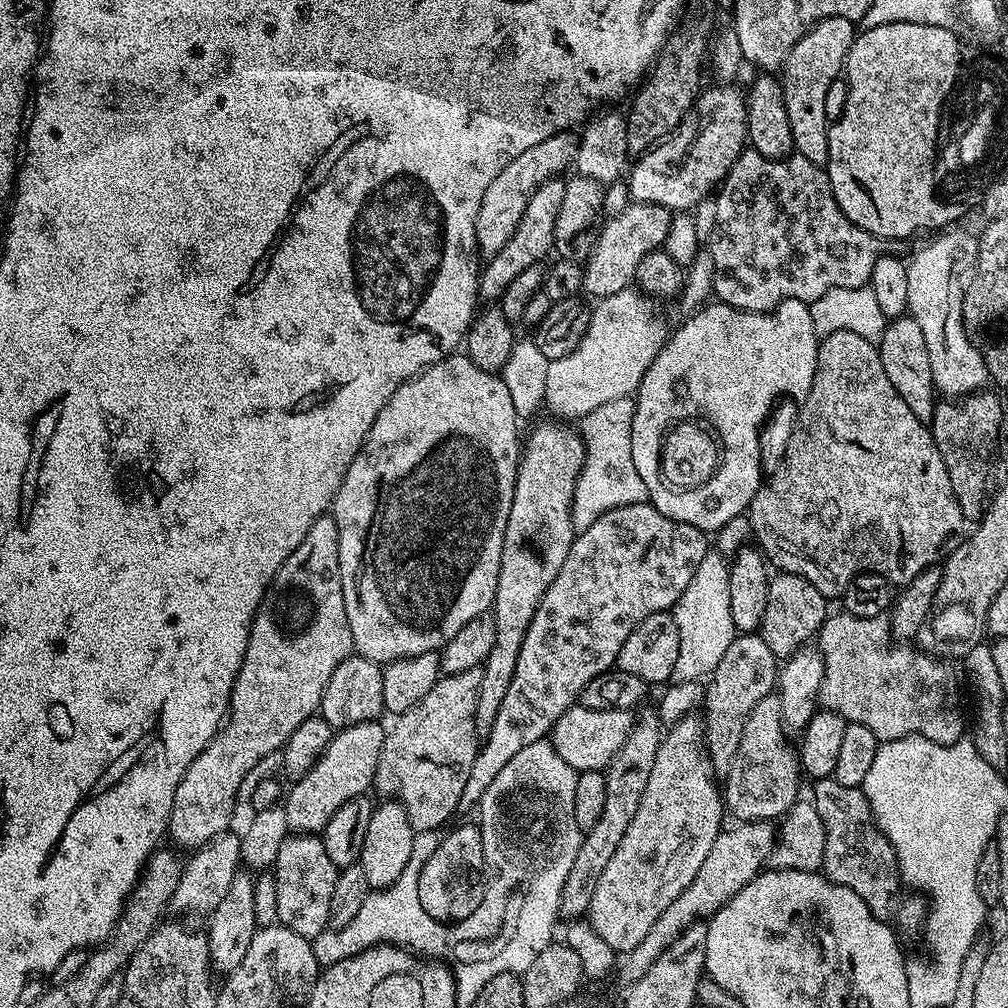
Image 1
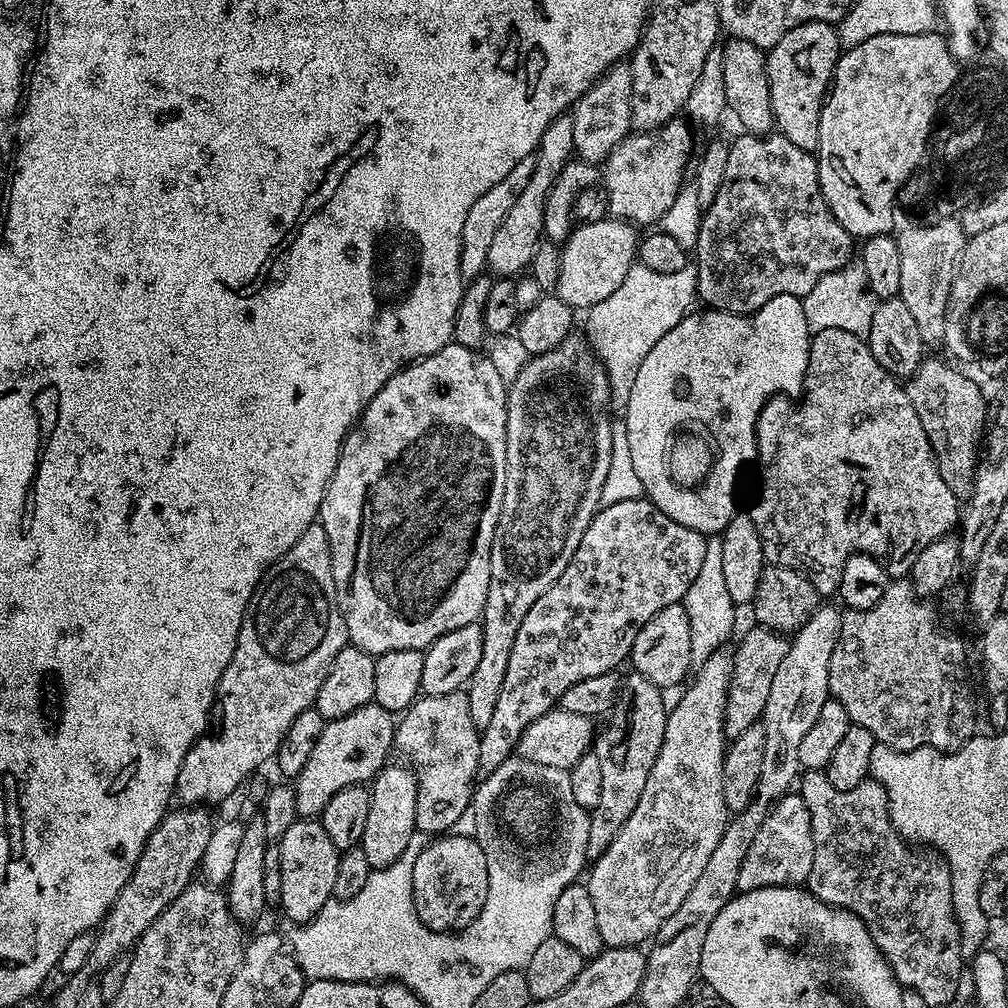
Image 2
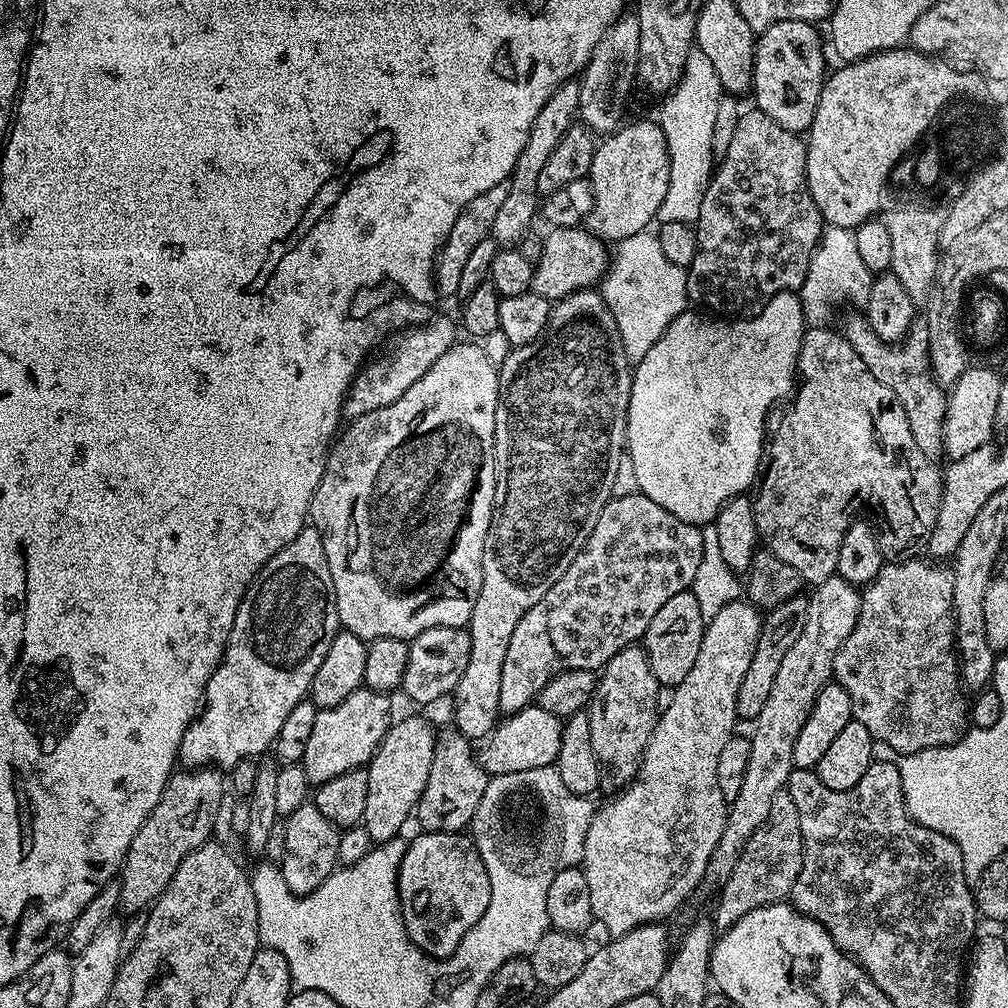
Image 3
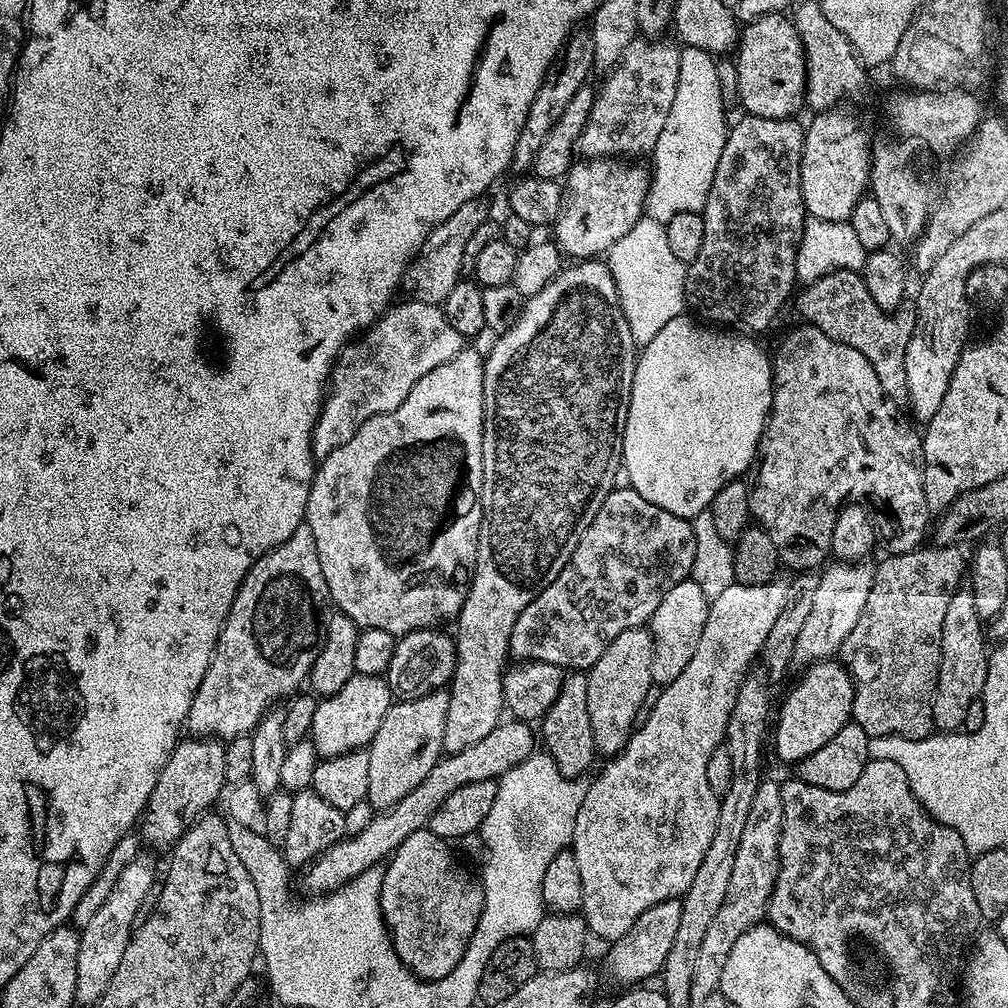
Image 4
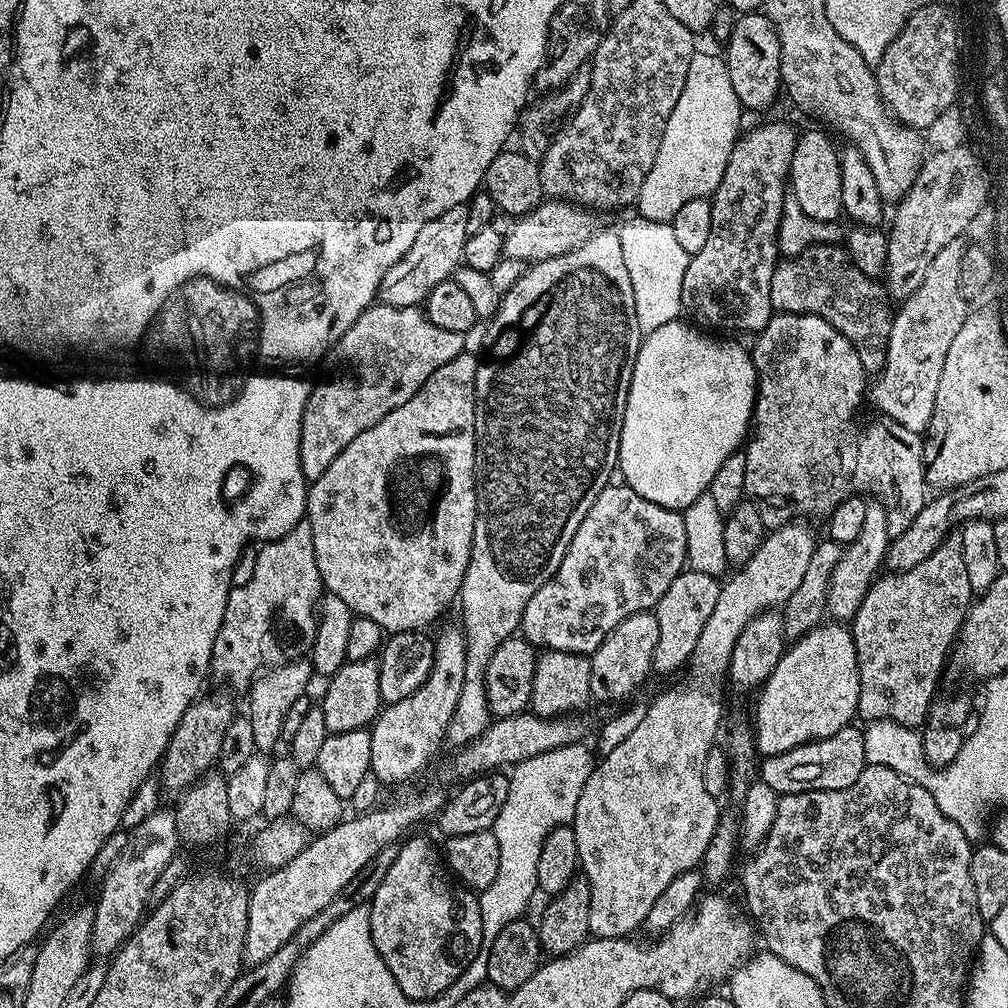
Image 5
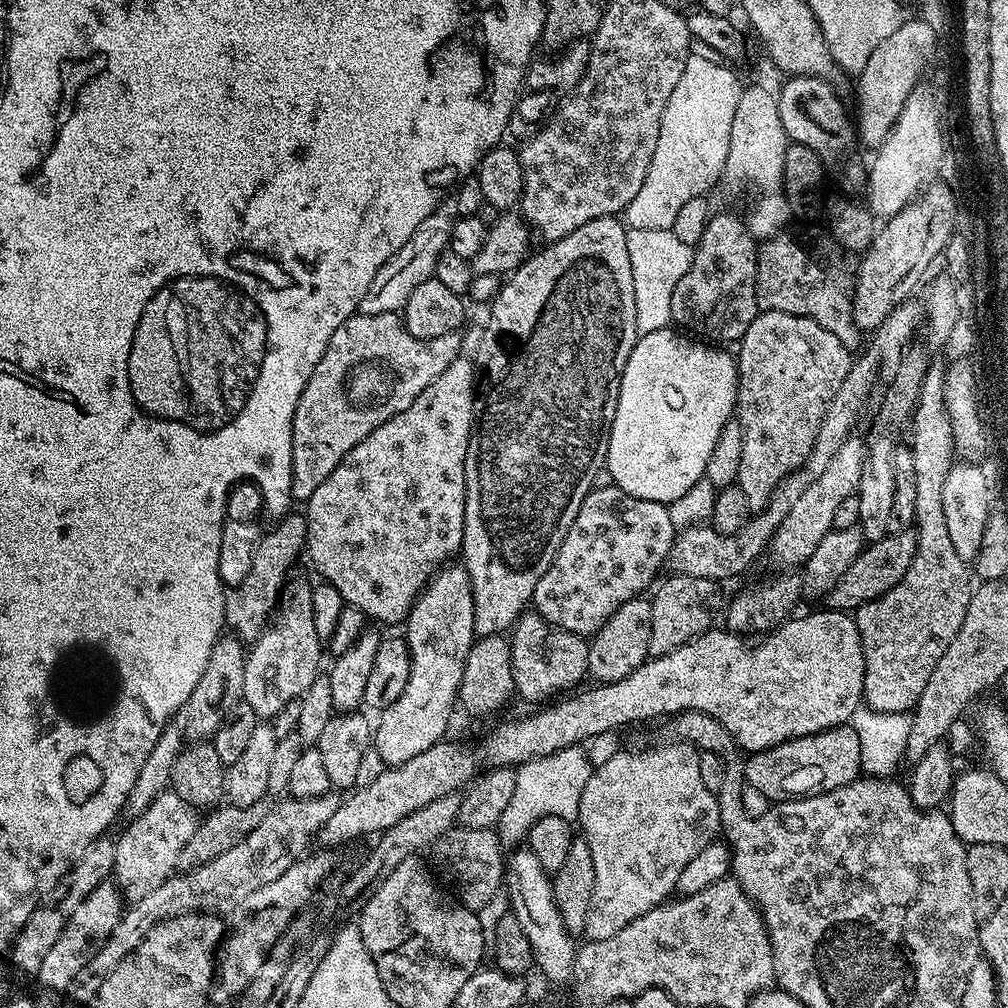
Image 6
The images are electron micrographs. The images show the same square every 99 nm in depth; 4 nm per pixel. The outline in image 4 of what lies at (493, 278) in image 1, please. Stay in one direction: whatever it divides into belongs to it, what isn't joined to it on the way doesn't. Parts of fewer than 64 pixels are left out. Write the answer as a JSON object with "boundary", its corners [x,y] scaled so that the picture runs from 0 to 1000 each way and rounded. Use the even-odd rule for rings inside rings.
{"boundary":[[[568,31],[563,37],[552,63],[545,67],[539,85],[534,89],[534,93],[530,93],[530,101],[526,101],[526,113],[522,121],[518,121],[518,133],[514,133],[514,141],[510,141],[510,153],[506,164],[509,172],[512,170],[512,173],[520,173],[527,168],[530,153],[534,145],[538,145],[542,133],[546,133],[546,125],[550,125],[550,121],[558,117],[558,112],[569,97],[569,93],[573,93],[573,89],[584,82],[583,74],[591,67],[589,42],[582,31],[575,31]]]}

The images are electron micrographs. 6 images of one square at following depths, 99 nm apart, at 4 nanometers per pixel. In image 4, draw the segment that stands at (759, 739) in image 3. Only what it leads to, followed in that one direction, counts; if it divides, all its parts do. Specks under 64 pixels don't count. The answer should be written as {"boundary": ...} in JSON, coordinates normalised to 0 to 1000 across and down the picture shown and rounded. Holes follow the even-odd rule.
{"boundary":[[[825,558],[813,568],[812,585],[808,585],[808,602],[792,629],[791,640],[788,641],[786,657],[791,664],[797,665],[813,655],[824,655],[832,648],[835,637],[839,637],[839,632],[843,630],[843,625],[851,621],[855,605],[859,605],[859,593],[863,593],[866,566],[866,561],[861,558]]]}

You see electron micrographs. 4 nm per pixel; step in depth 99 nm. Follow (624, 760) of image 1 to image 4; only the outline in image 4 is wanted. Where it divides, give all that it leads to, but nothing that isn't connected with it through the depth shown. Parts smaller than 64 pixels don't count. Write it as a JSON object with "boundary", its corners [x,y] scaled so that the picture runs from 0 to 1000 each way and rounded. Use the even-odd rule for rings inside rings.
{"boundary":[[[638,622],[613,629],[613,633],[609,633],[609,637],[601,641],[597,653],[593,653],[593,657],[582,664],[581,692],[585,696],[585,724],[589,724],[589,740],[596,751],[611,750],[622,740],[640,701],[639,693],[642,692],[643,686],[648,686],[649,683],[648,657],[649,633],[646,626]]]}

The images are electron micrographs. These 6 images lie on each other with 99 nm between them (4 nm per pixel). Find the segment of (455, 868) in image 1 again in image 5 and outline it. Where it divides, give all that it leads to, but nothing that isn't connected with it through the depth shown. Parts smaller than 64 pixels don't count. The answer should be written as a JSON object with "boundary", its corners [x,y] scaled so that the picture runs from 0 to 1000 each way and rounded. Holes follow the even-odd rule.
{"boundary":[[[406,828],[393,841],[393,850],[379,871],[379,879],[364,898],[367,907],[367,927],[379,954],[387,958],[391,974],[399,978],[399,986],[412,992],[432,992],[470,954],[474,942],[481,939],[478,927],[476,890],[469,882],[460,880],[446,868],[436,840],[421,829]]]}

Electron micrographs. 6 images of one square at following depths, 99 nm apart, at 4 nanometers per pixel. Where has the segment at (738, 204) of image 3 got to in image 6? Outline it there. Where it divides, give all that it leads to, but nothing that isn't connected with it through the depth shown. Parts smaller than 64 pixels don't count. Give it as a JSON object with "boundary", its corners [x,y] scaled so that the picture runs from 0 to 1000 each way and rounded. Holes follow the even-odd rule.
{"boundary":[[[711,209],[688,245],[685,268],[681,268],[677,280],[669,284],[669,296],[665,296],[667,321],[702,339],[734,338],[752,312],[749,292],[751,247],[752,239],[737,217]]]}

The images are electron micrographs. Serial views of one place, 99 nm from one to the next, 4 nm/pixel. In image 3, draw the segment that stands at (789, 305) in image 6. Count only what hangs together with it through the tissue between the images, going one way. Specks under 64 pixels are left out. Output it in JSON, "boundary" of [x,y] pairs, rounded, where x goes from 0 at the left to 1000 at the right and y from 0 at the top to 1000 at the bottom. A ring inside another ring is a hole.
{"boundary":[[[856,312],[839,314],[835,331],[841,336],[843,343],[847,343],[851,355],[855,355],[855,359],[859,359],[859,367],[863,367],[863,371],[867,371],[867,375],[871,375],[871,379],[878,381],[889,392],[891,399],[895,399],[895,407],[899,407],[899,415],[903,419],[903,431],[907,431],[907,438],[911,438],[911,446],[915,446],[915,450],[919,450],[921,456],[932,457],[937,451],[937,412],[940,406],[941,390],[934,384],[925,368],[920,316],[906,317],[905,326],[888,343],[871,335],[871,331],[867,331],[865,320]]]}

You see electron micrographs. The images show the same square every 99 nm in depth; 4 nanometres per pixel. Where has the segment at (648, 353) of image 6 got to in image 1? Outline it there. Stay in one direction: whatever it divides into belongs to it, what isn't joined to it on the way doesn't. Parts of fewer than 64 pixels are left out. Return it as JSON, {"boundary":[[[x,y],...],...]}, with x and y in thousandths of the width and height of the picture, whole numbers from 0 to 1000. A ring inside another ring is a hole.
{"boundary":[[[777,298],[772,305],[765,310],[737,310],[734,306],[726,306],[722,302],[702,300],[693,308],[682,314],[683,318],[664,332],[659,338],[659,343],[649,355],[645,367],[637,375],[635,384],[629,390],[631,407],[627,420],[627,434],[625,435],[625,446],[629,450],[629,463],[633,466],[637,478],[641,478],[643,496],[661,514],[669,514],[673,518],[681,518],[700,530],[709,530],[724,518],[729,512],[737,512],[746,499],[748,490],[756,479],[756,467],[754,468],[754,424],[766,405],[766,400],[773,393],[801,393],[804,383],[808,379],[808,367],[810,356],[813,346],[812,334],[808,327],[808,319],[804,315],[804,305],[797,298]]]}

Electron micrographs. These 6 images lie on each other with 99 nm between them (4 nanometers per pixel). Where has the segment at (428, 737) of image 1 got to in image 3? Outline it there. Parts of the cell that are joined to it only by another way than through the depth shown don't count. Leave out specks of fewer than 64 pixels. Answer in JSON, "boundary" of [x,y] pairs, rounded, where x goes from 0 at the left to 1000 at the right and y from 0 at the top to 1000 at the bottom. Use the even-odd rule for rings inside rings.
{"boundary":[[[445,724],[438,725],[433,731],[433,747],[431,756],[427,760],[427,772],[423,776],[423,784],[419,784],[419,792],[413,798],[411,807],[412,813],[417,813],[417,821],[423,825],[454,825],[459,826],[460,820],[472,810],[472,805],[476,802],[476,797],[481,797],[485,789],[486,771],[479,762],[476,761],[473,751],[470,749],[470,742],[465,734],[457,726]]]}

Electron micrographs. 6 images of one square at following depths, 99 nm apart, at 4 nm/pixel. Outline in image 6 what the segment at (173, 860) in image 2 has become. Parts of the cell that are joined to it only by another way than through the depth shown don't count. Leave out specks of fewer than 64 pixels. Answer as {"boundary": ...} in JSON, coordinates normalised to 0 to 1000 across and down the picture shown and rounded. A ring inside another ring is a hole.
{"boundary":[[[222,629],[215,634],[212,645],[208,645],[208,657],[204,657],[204,665],[200,665],[200,673],[196,673],[192,688],[188,688],[181,703],[183,728],[188,735],[209,735],[216,720],[220,720],[226,705],[241,695],[243,650],[244,639],[237,631]]]}

